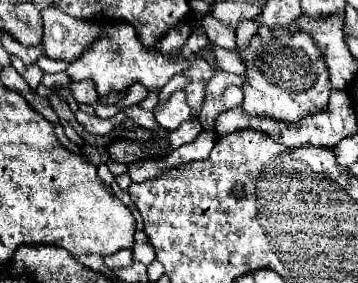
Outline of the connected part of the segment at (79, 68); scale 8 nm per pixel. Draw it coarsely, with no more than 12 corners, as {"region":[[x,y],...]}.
{"region":[[133,25],[103,35],[67,73],[101,97],[135,81],[161,89],[197,55],[171,61],[139,41]]}

